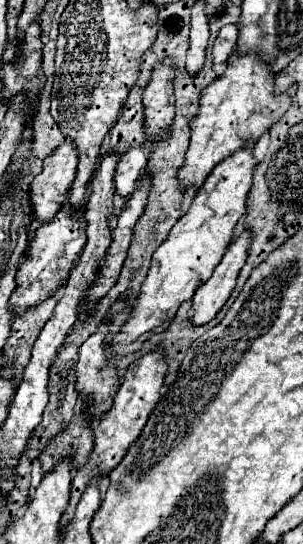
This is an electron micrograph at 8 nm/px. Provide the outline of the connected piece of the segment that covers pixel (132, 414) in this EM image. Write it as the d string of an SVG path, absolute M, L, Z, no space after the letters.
M149 352L147 356L139 358L135 364L129 366L127 374L125 374L125 382L121 384L117 396L113 398L113 406L107 412L105 418L101 418L97 424L93 424L93 452L89 456L89 462L79 468L75 472L73 478L73 496L71 496L71 506L77 504L77 498L85 492L87 484L95 478L95 476L109 476L109 472L123 460L123 456L127 454L129 446L139 438L143 426L147 424L149 414L153 412L153 408L157 406L161 394L161 386L163 386L163 378L167 372L167 364L165 360L161 360L161 352Z

